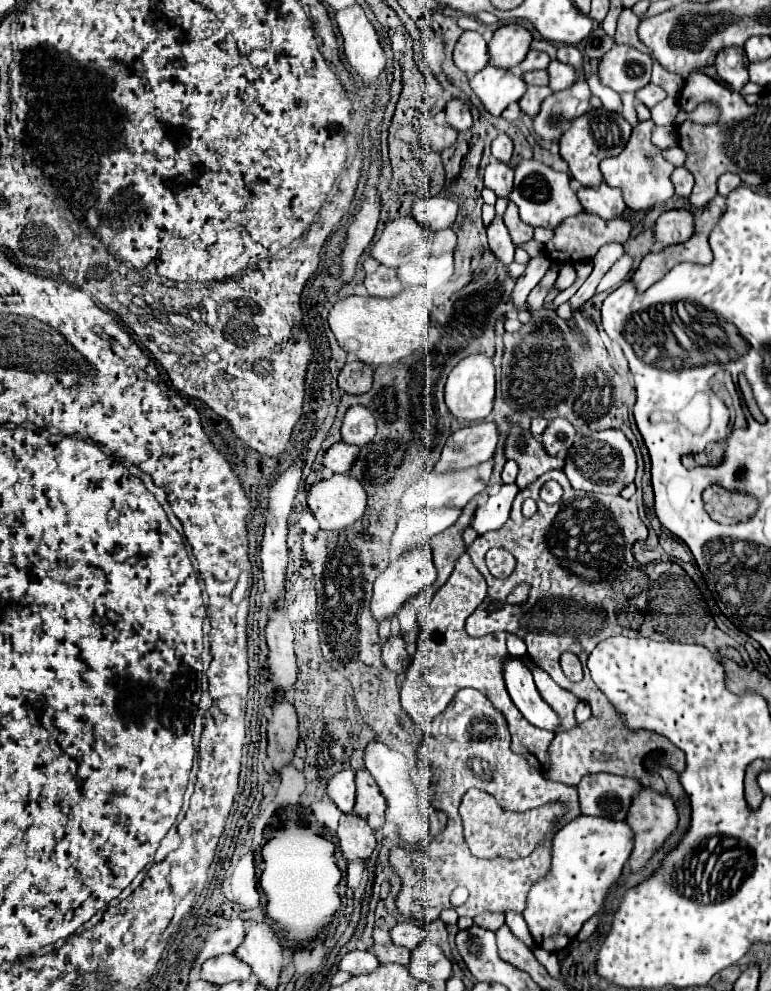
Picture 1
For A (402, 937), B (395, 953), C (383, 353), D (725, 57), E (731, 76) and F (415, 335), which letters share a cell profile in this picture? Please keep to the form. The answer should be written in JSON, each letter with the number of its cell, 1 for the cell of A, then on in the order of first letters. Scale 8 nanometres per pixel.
{"A":1,"B":2,"C":3,"D":4,"E":4,"F":3}

